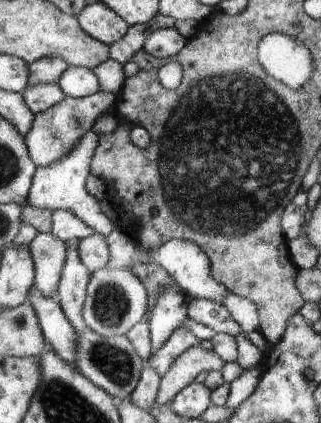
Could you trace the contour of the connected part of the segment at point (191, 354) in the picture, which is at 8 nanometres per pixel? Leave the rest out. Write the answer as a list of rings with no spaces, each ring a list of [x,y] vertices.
[[[201,347],[187,350],[162,376],[156,403],[160,405],[172,403],[181,390],[197,380],[201,372],[210,370],[220,372],[223,366],[225,361],[214,350],[204,350]]]

